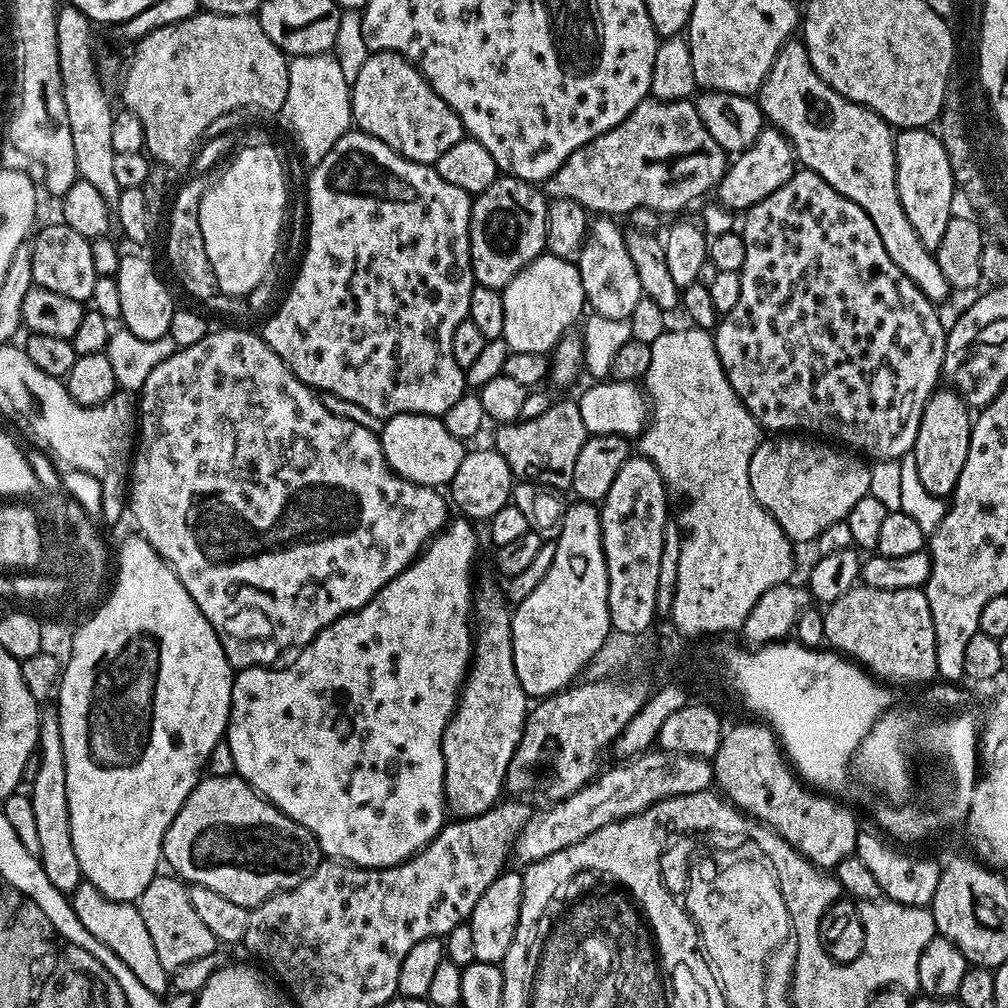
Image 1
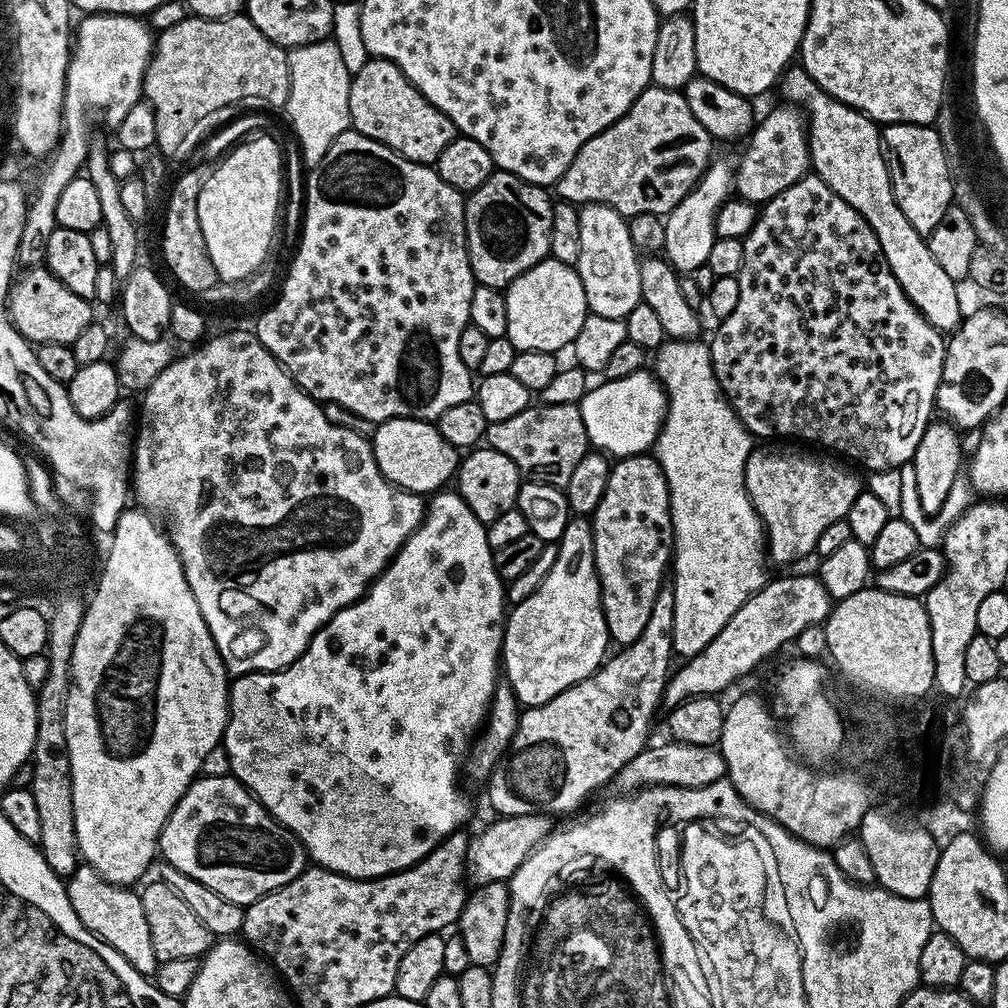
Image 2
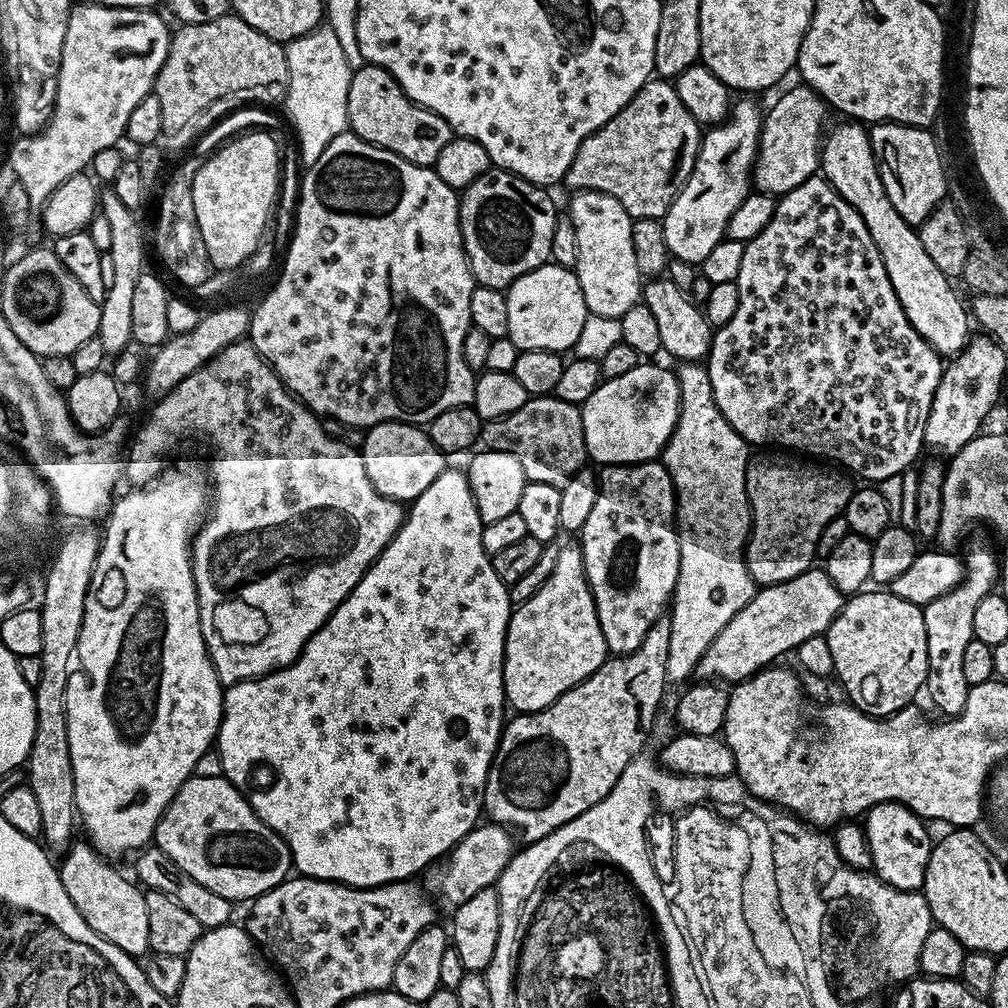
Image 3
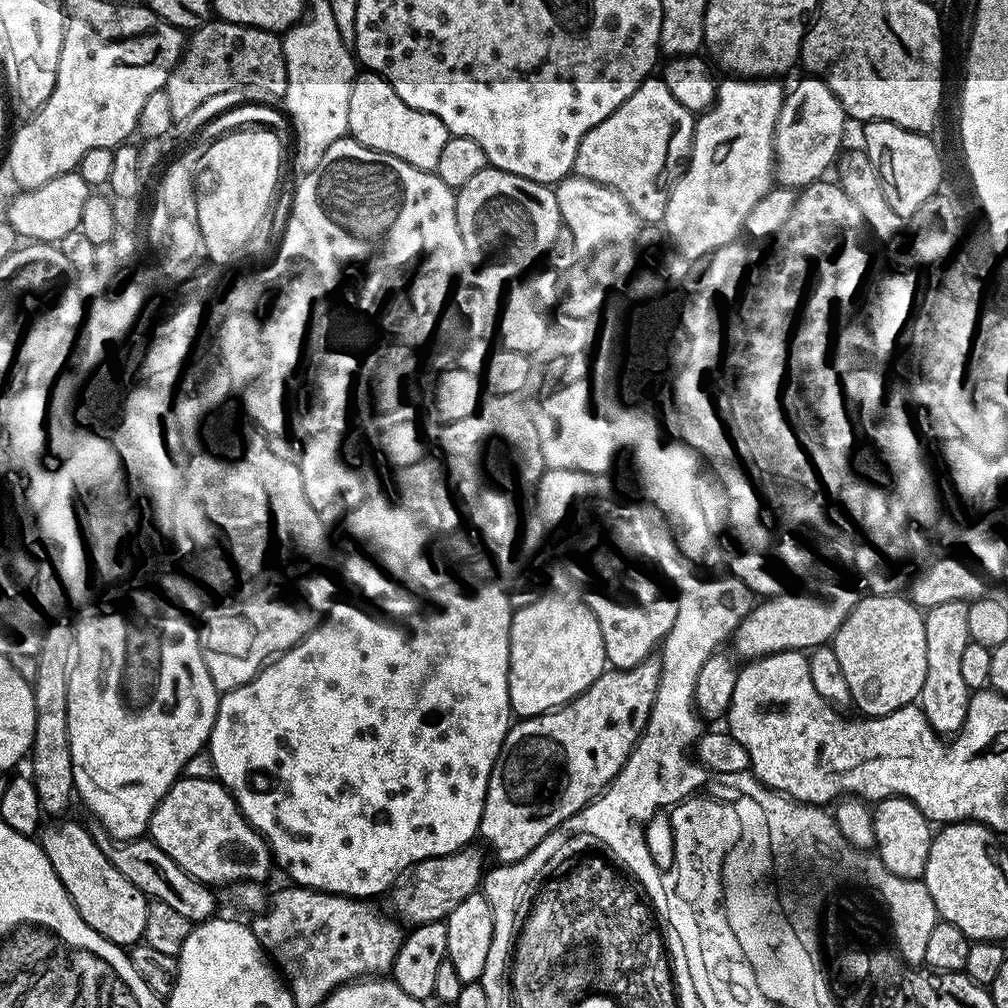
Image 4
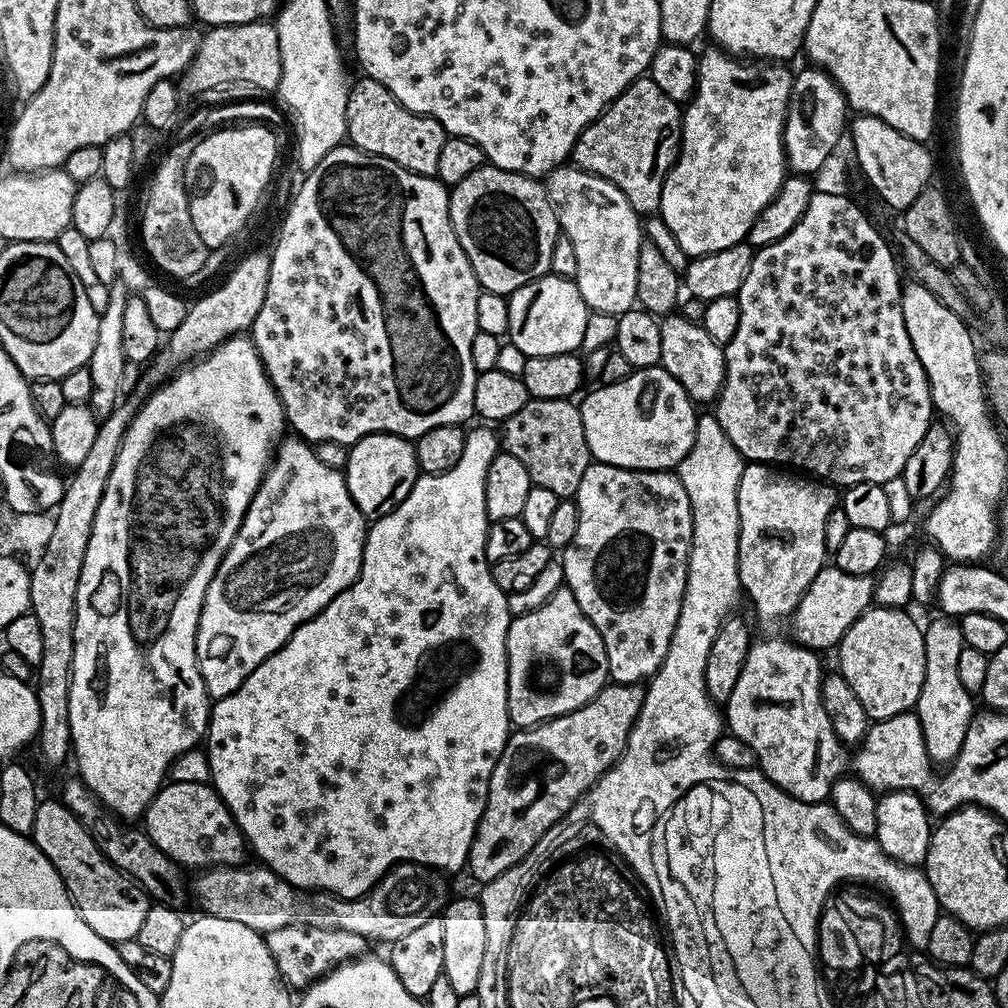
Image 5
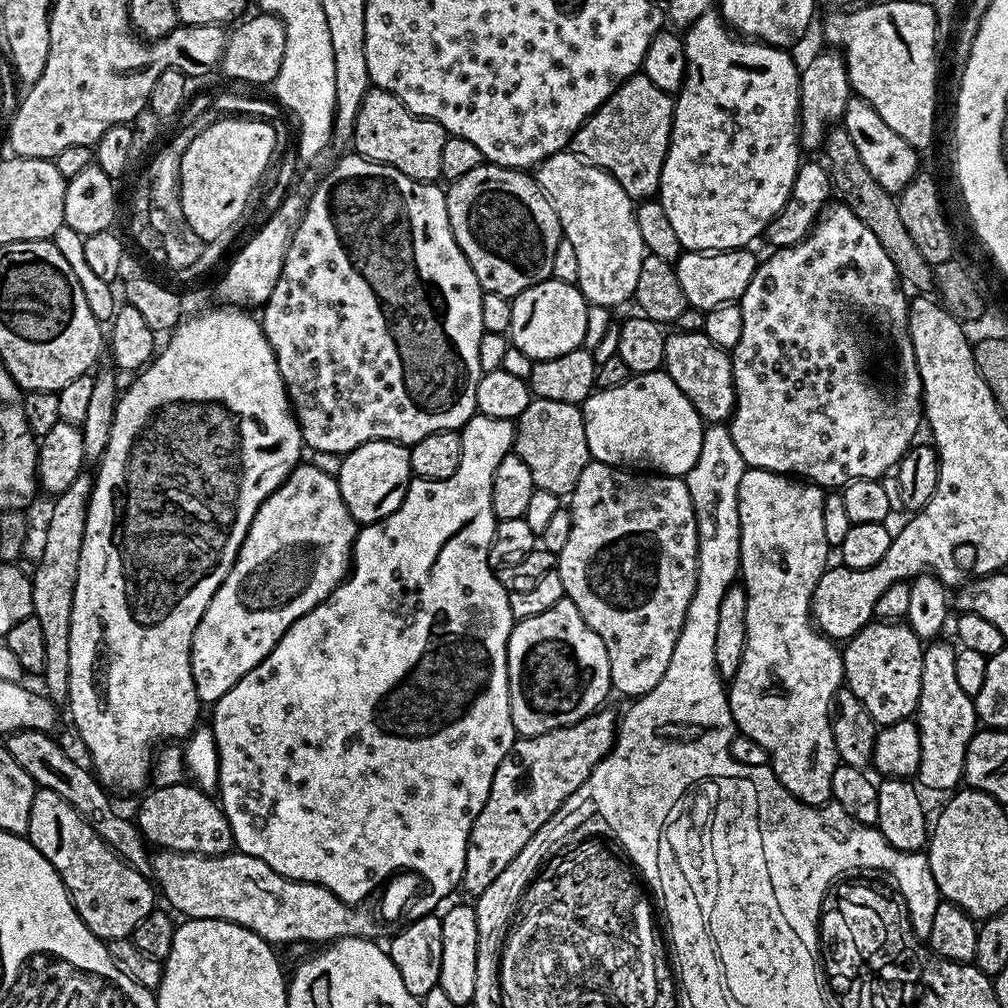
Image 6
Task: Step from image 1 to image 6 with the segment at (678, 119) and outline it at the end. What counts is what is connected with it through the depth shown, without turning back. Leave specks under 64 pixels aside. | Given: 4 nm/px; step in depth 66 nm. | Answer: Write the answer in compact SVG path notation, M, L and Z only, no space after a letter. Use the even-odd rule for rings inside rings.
M643 74L631 76L572 135L571 151L587 164L609 172L633 201L655 197L660 190L662 166L672 137L673 103L673 97L658 90L650 78Z

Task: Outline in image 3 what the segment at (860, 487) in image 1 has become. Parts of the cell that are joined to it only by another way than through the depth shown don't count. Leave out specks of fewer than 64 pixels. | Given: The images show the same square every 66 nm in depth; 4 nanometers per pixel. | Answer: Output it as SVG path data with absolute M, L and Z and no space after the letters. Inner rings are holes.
M753 459L746 469L746 490L748 507L752 510L752 527L744 549L744 560L748 563L748 572L752 575L753 582L757 586L763 586L789 580L813 567L817 559L818 538L826 522L843 513L854 488L842 477L831 476L820 468L807 468L804 464L791 464L788 460Z

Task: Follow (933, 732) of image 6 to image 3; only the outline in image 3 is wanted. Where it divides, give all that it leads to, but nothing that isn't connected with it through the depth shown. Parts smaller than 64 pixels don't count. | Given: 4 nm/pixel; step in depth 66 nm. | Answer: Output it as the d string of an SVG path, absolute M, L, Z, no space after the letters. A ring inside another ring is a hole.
M976 544L968 553L963 553L964 577L954 590L942 594L942 598L934 598L934 602L923 605L926 622L926 650L928 651L928 679L926 693L932 704L943 715L955 718L966 706L969 685L966 674L962 670L962 661L966 658L966 646L972 641L974 630L974 609L978 602L986 598L997 587L996 579L1000 576L1000 568L996 565L996 556L984 544Z

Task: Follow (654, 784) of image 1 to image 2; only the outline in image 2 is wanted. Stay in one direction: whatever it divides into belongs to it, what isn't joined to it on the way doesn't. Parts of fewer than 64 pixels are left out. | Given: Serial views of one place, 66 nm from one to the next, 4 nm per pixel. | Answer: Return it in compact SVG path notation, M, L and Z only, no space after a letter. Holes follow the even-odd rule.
M669 739L667 743L656 745L653 743L651 746L645 746L639 754L630 758L630 762L622 766L622 770L615 778L614 788L617 788L617 793L631 794L639 792L641 788L650 788L653 784L697 788L698 786L710 786L710 782L725 779L728 767L719 747L694 746L673 739ZM506 816L493 821L489 828L469 841L466 876L476 886L511 880L514 870L518 870L526 857L548 839L554 828L554 820L550 816Z

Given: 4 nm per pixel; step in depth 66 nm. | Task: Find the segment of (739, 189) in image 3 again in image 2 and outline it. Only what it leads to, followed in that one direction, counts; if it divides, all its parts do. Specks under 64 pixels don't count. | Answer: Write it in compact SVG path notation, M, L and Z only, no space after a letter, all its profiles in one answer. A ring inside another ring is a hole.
M713 159L705 170L703 178L674 206L672 212L667 213L663 221L665 226L665 244L663 255L669 264L681 274L693 274L700 266L708 263L710 246L716 239L716 212L729 199L734 188L734 168L730 163Z

